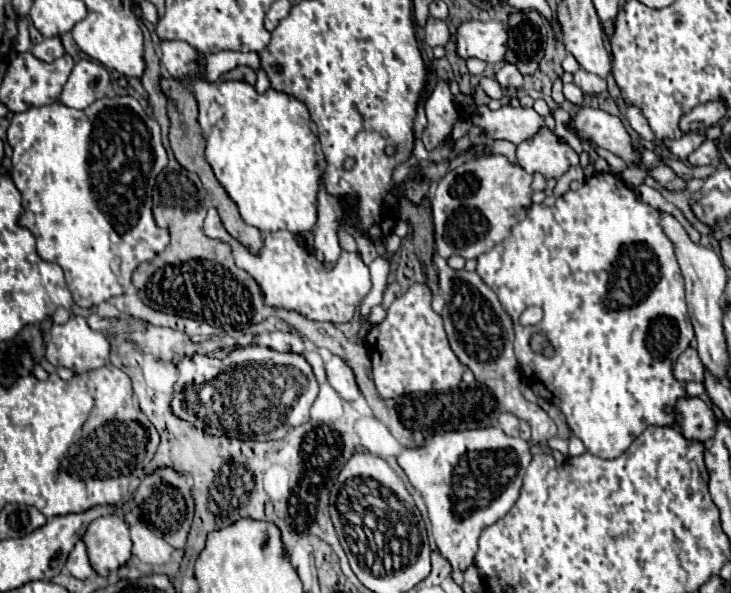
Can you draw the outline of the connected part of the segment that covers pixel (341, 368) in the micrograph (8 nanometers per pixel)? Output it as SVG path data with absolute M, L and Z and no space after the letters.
M331 356L327 362L327 382L339 392L339 396L345 401L357 400L361 396L361 391L357 388L355 376L347 364L339 356Z

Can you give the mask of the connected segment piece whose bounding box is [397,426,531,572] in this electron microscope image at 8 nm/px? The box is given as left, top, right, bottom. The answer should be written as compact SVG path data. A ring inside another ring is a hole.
M487 426L431 434L423 446L407 448L397 462L413 488L423 496L441 556L453 568L465 572L477 552L481 530L503 518L517 502L531 452L525 440L511 438L501 428Z

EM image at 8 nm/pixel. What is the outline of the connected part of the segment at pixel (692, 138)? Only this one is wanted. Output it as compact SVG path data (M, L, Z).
M689 132L689 134L683 134L679 140L669 140L667 142L667 148L673 156L677 156L679 160L687 160L687 156L697 150L703 142L705 142L705 134L703 132Z

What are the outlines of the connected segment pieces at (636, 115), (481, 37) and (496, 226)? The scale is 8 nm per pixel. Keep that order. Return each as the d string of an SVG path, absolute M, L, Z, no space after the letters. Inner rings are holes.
M625 100L625 116L627 116L629 124L641 134L643 140L651 140L651 142L653 142L653 130L649 128L649 122L645 120L643 112L641 112L635 104L631 104L631 102L627 102L627 100Z
M469 20L457 30L457 52L461 58L501 62L507 52L507 26L503 22Z
M501 154L481 156L481 158L461 164L455 170L449 170L445 178L439 180L431 196L431 214L433 214L437 254L443 258L449 258L455 254L463 258L477 258L479 254L487 252L495 244L503 242L511 234L511 228L523 220L529 206L531 206L531 174L527 174L517 162L511 164Z

